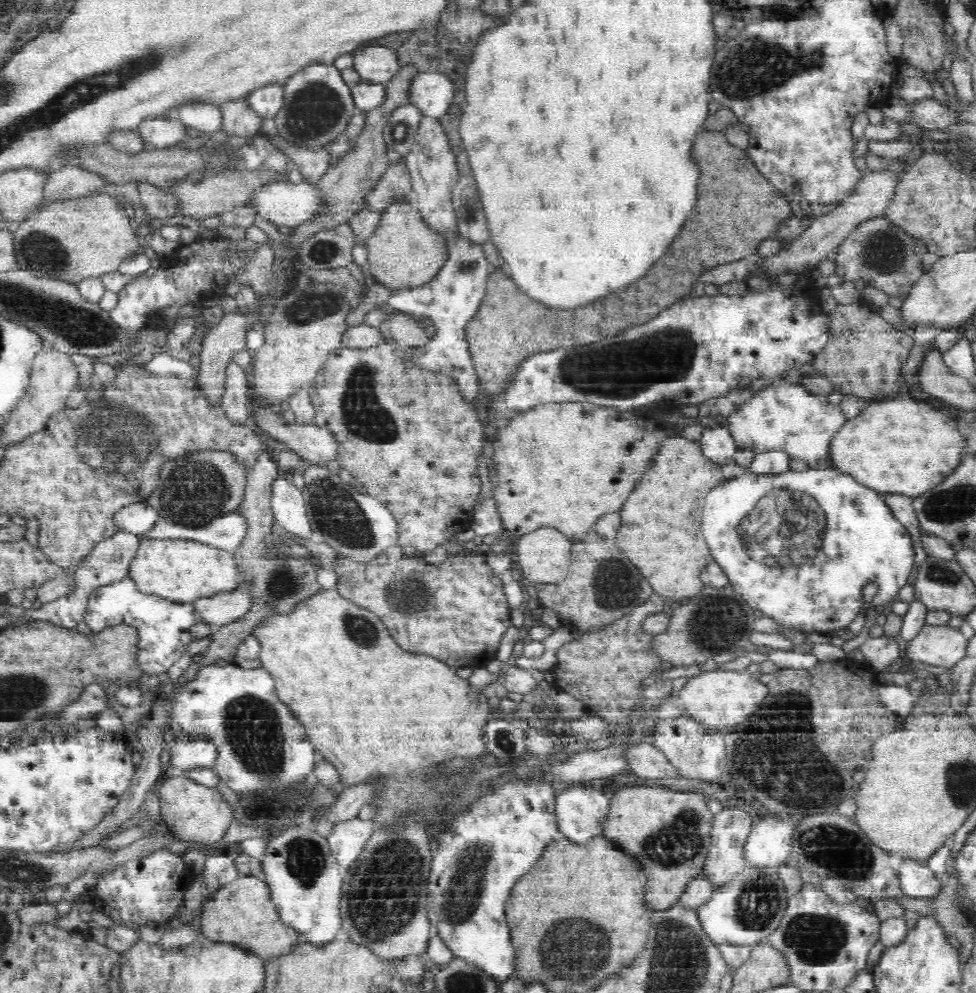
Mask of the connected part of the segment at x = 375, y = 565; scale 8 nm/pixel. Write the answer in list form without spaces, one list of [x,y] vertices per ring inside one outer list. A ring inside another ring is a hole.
[[[394,544],[390,549],[379,553],[374,560],[352,561],[340,554],[336,562],[337,589],[344,598],[362,608],[373,612],[386,625],[390,636],[402,648],[410,648],[410,652],[438,656],[438,660],[446,660],[446,665],[458,668],[482,668],[497,656],[498,644],[508,630],[510,607],[505,596],[504,586],[492,570],[484,564],[480,554],[466,554],[446,558],[441,564],[430,565],[423,560],[422,554],[410,556],[402,544]]]

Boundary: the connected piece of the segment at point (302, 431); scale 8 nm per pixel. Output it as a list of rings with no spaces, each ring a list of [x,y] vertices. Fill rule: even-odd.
[[[256,408],[254,416],[262,430],[268,432],[270,437],[282,440],[286,446],[297,455],[304,463],[328,464],[336,467],[338,460],[338,446],[330,431],[314,424],[292,424],[286,426],[278,414],[270,408]]]

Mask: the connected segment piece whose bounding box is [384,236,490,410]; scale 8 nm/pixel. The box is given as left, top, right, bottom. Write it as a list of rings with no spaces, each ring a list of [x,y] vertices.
[[[462,236],[446,239],[448,240],[449,255],[447,262],[442,265],[438,274],[422,287],[395,291],[388,298],[384,307],[418,318],[428,316],[432,319],[432,324],[437,328],[435,336],[423,347],[414,350],[412,362],[422,370],[451,374],[460,389],[460,394],[464,397],[464,401],[470,403],[475,410],[479,380],[465,339],[465,330],[468,322],[473,320],[476,310],[482,304],[490,266],[481,245],[474,244]]]

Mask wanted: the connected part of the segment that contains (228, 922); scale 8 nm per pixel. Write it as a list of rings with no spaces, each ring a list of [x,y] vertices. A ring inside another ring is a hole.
[[[252,875],[239,876],[222,888],[211,891],[202,904],[200,922],[200,934],[208,940],[240,945],[266,960],[289,953],[301,939],[300,932],[279,916],[266,881]]]

